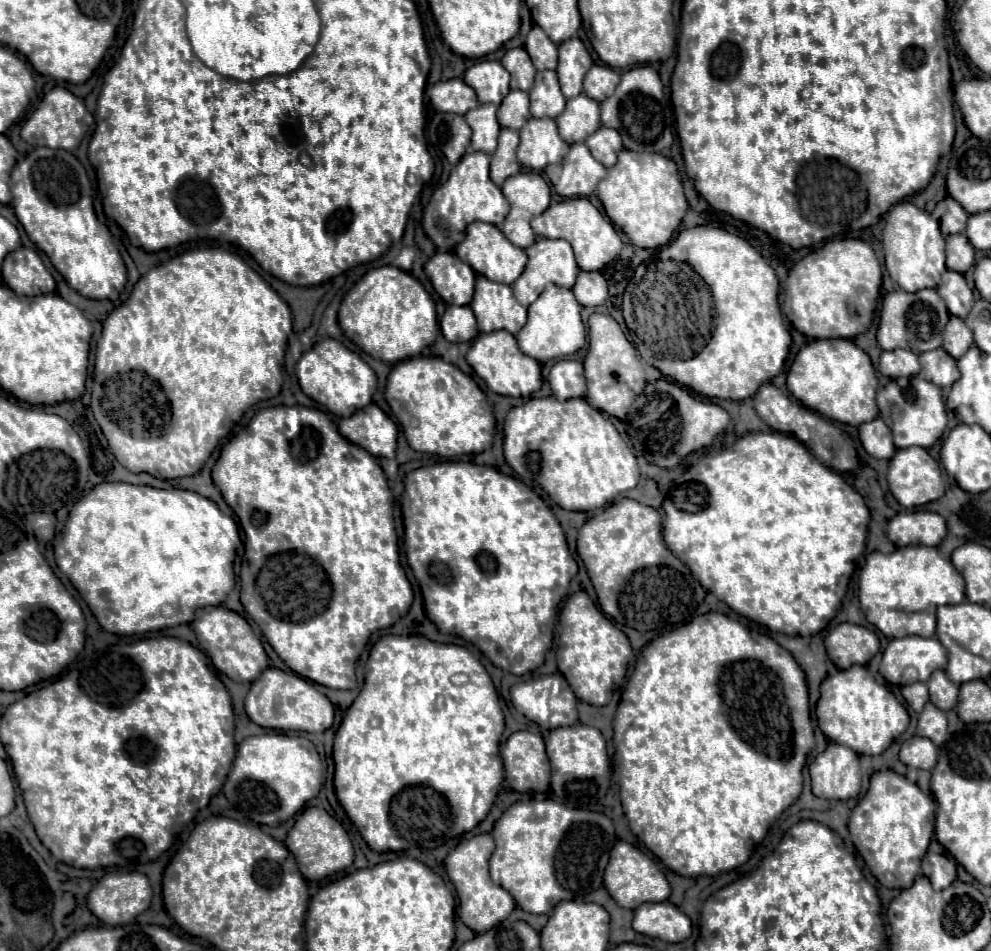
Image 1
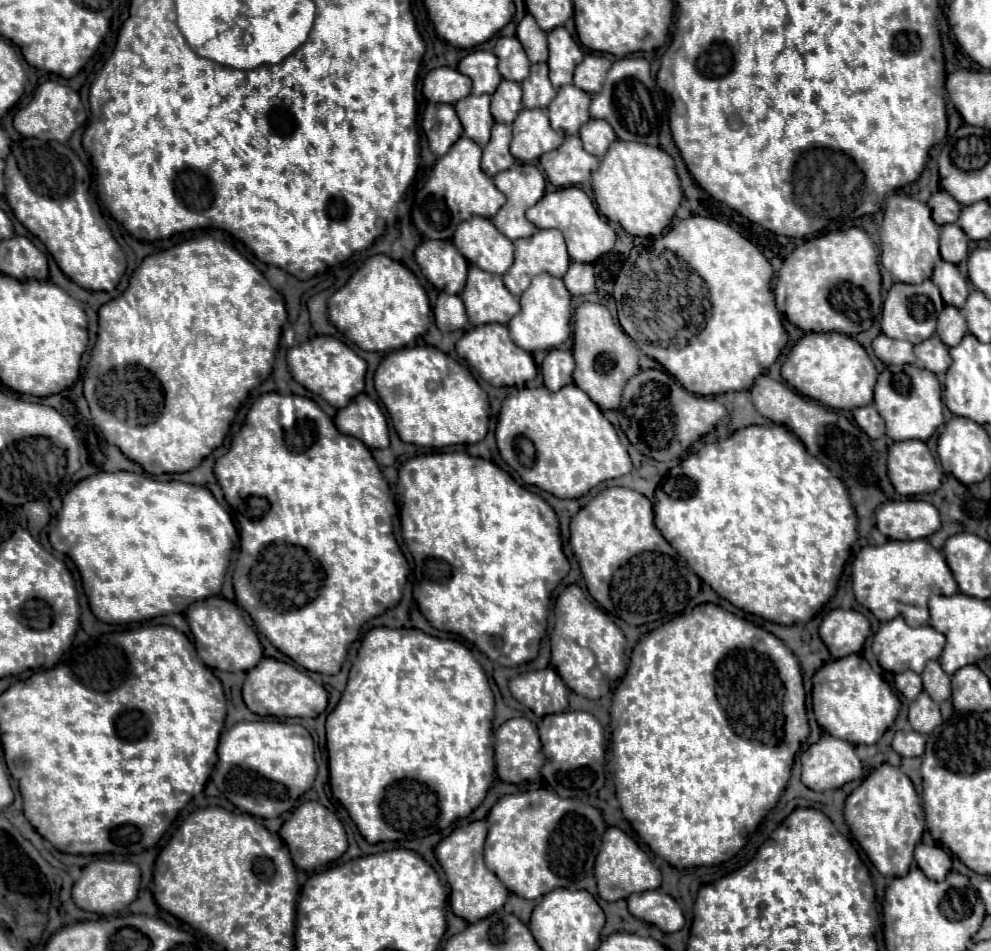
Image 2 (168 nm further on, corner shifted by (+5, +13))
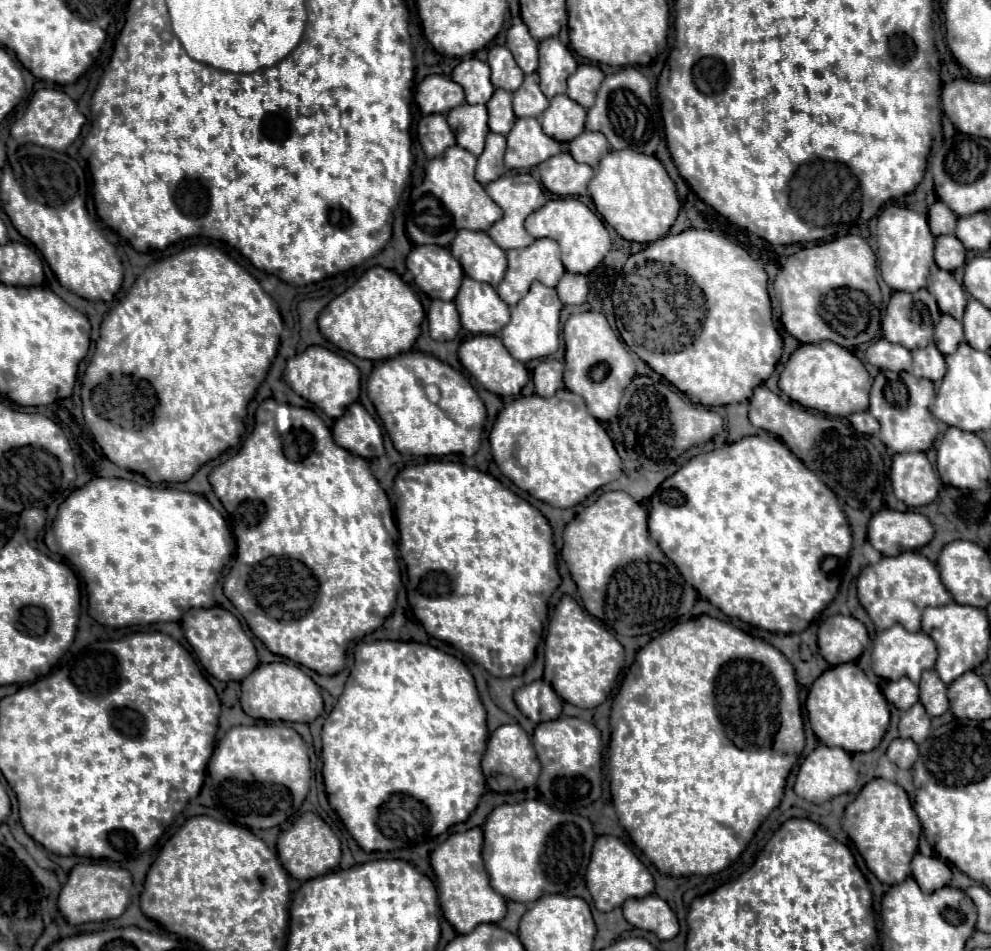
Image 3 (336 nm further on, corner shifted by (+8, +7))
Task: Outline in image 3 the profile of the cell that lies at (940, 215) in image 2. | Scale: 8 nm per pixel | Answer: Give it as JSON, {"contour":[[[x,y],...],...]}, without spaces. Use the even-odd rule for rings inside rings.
{"contour":[[[935,201],[929,209],[931,233],[935,237],[951,235],[951,233],[955,233],[955,225],[957,225],[957,215],[951,209],[947,209],[947,205],[943,205],[943,201]]]}

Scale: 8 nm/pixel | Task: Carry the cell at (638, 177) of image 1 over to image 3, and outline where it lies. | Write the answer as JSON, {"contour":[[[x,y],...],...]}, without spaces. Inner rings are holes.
{"contour":[[[633,149],[609,151],[597,165],[595,177],[589,181],[589,193],[601,217],[627,241],[653,243],[667,235],[679,213],[675,183],[665,167],[653,155],[643,155]]]}

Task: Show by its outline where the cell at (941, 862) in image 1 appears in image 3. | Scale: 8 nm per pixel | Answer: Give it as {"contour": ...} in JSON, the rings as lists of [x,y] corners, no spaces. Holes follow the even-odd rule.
{"contour":[[[917,853],[913,857],[911,869],[913,869],[913,877],[919,883],[919,887],[923,889],[923,893],[933,893],[935,889],[949,885],[949,881],[951,881],[951,869],[939,857],[925,857],[925,855]]]}

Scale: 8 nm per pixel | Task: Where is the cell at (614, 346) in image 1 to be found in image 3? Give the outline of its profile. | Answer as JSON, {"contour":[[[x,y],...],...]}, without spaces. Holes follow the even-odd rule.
{"contour":[[[587,311],[575,313],[563,325],[565,339],[565,387],[581,395],[587,403],[589,413],[599,421],[611,421],[617,415],[621,395],[635,377],[635,361],[623,347],[623,341],[609,327],[603,313]]]}

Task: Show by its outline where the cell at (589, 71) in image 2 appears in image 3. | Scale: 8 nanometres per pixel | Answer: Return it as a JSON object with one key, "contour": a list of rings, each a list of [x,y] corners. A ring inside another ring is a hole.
{"contour":[[[579,65],[577,71],[567,79],[567,95],[589,109],[595,103],[595,93],[603,81],[603,71],[597,65]]]}

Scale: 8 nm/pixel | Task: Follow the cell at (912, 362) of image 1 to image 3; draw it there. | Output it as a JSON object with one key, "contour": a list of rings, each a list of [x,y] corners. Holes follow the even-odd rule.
{"contour":[[[887,339],[875,341],[867,353],[865,359],[875,365],[877,369],[889,369],[889,371],[911,371],[911,353],[895,343],[889,343]]]}

